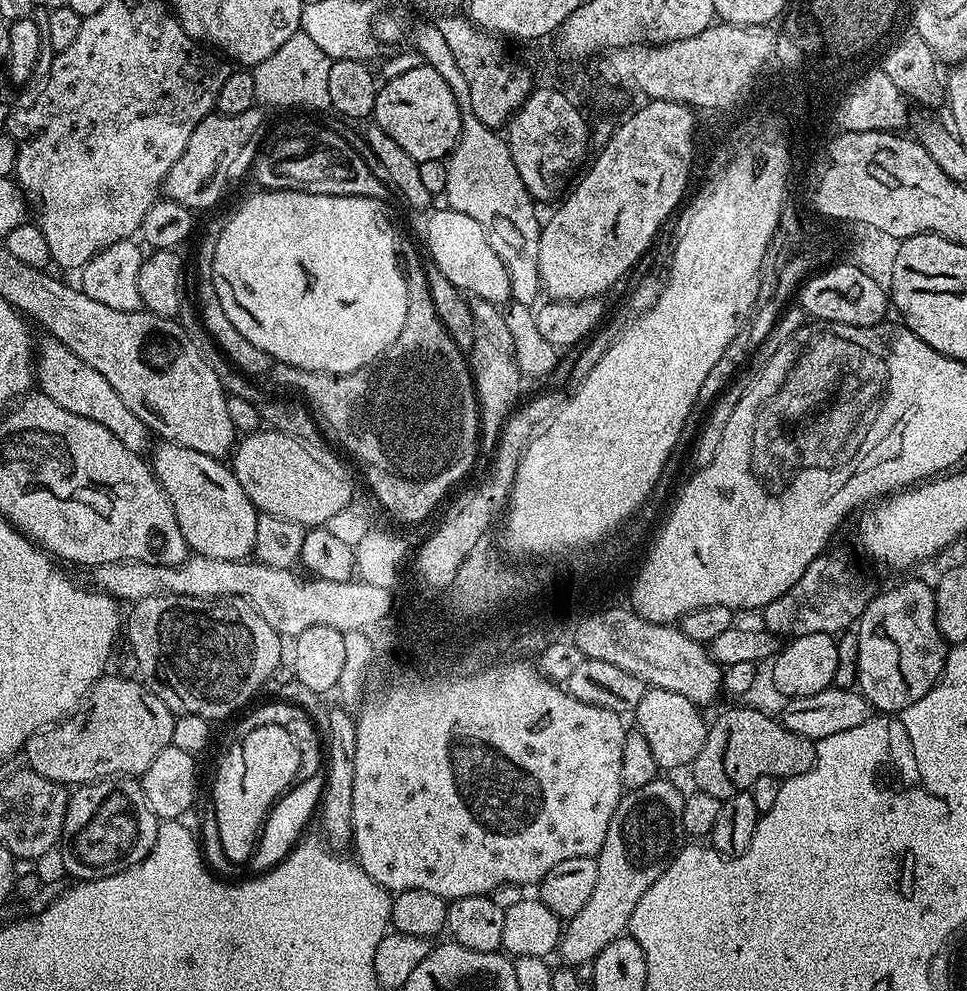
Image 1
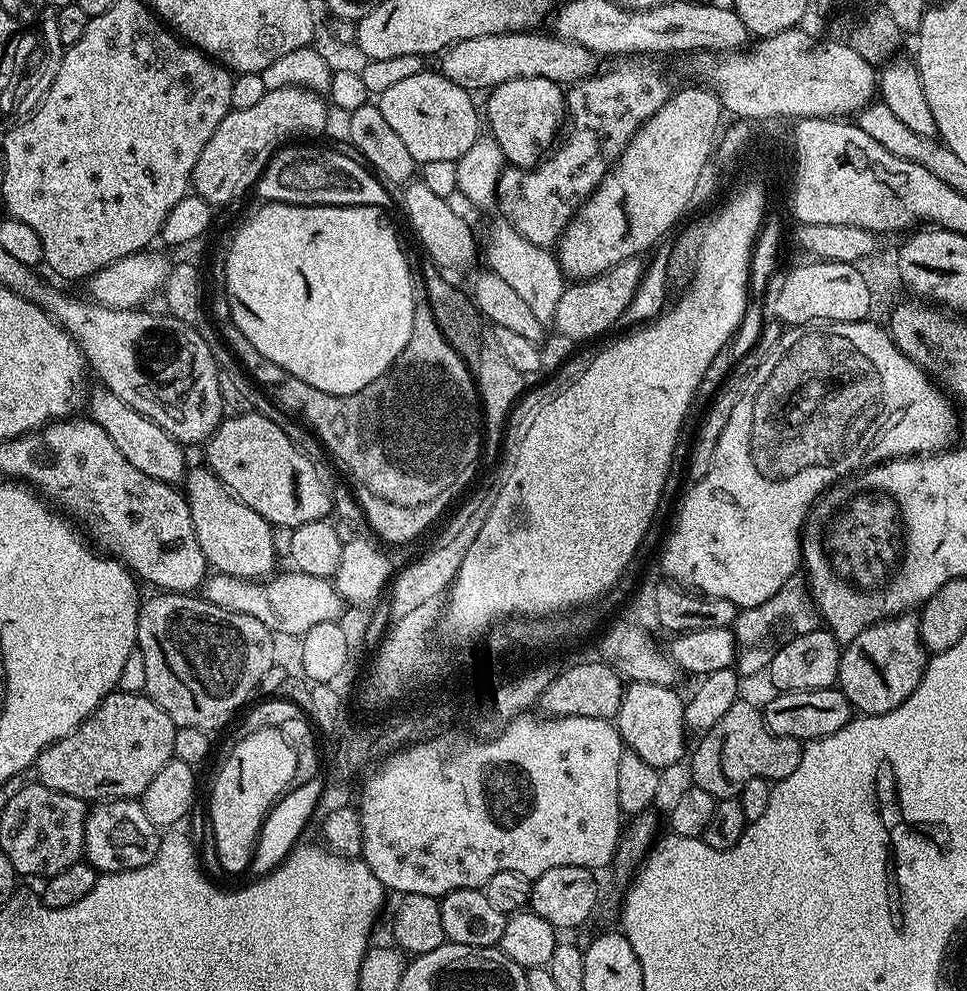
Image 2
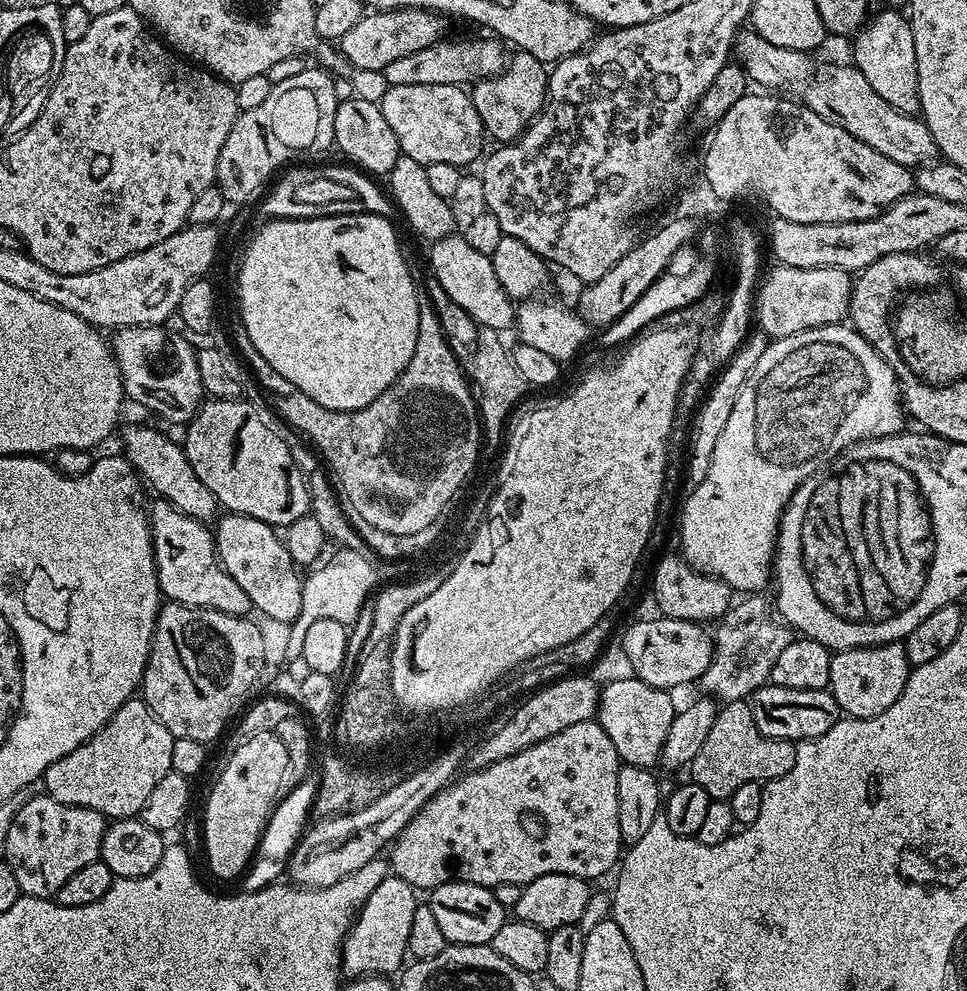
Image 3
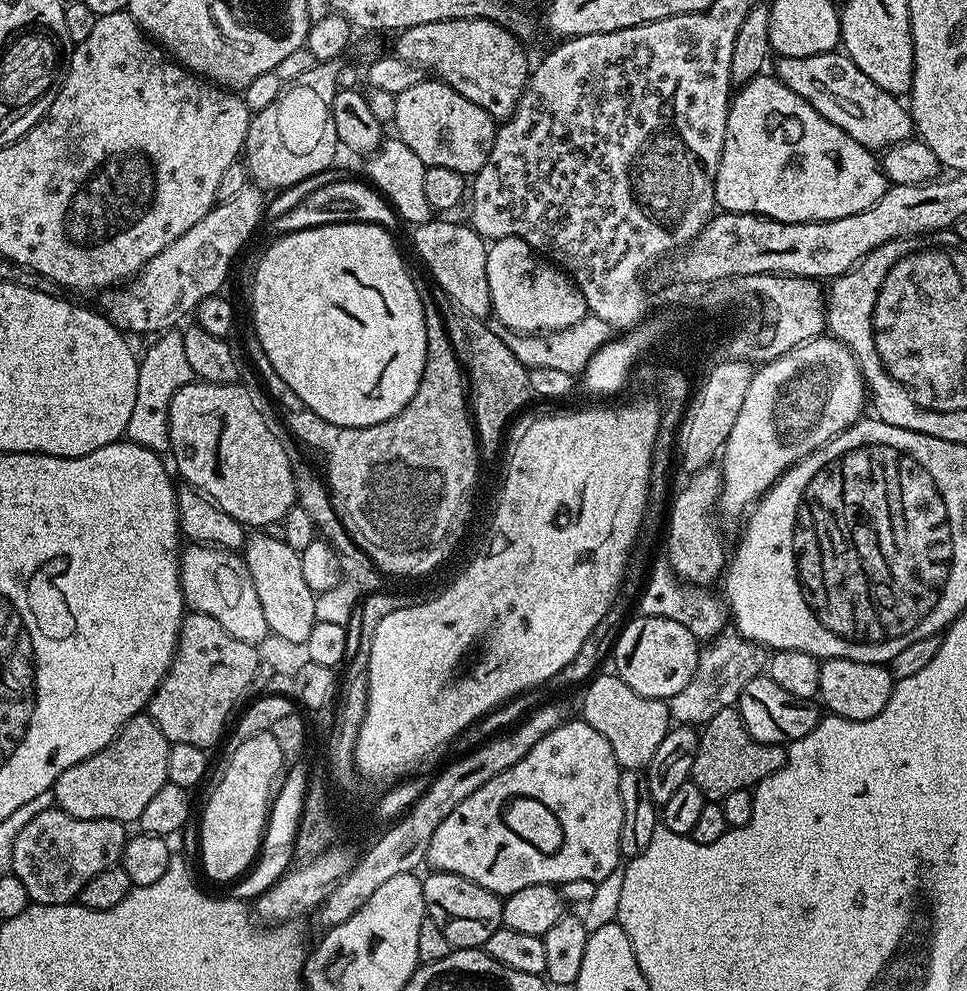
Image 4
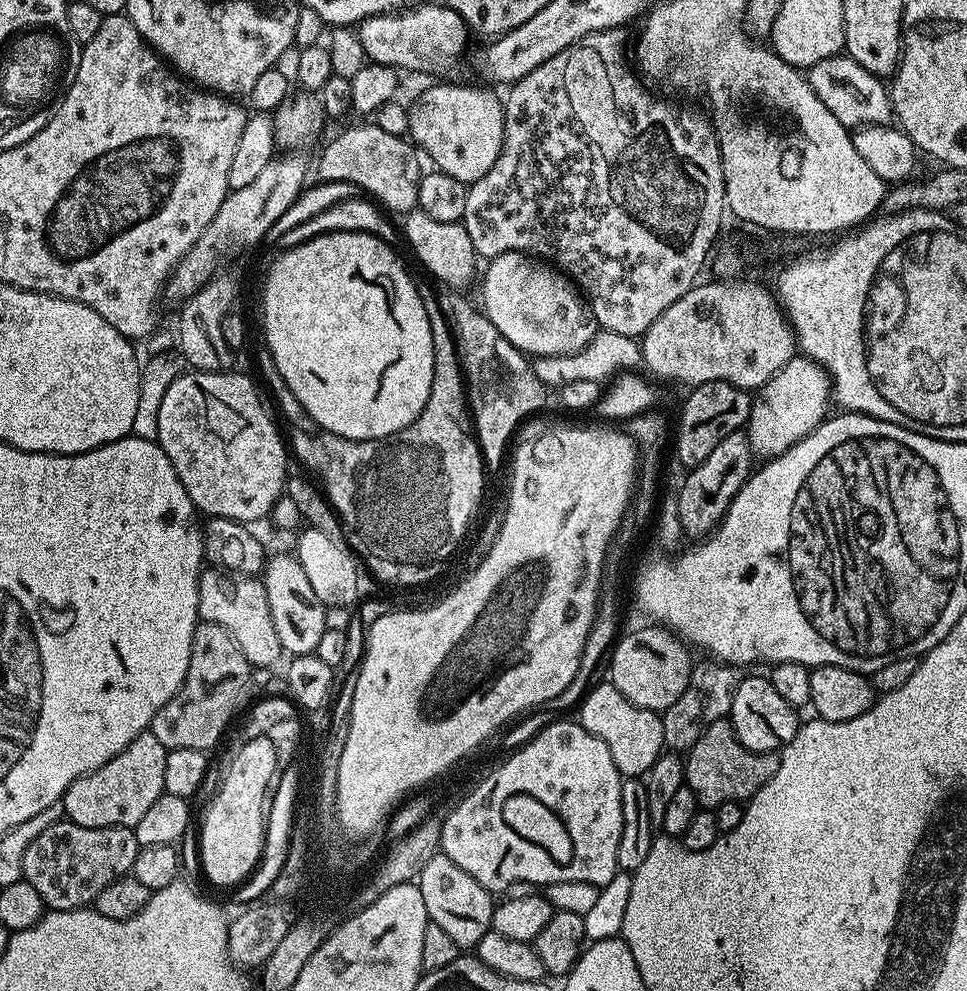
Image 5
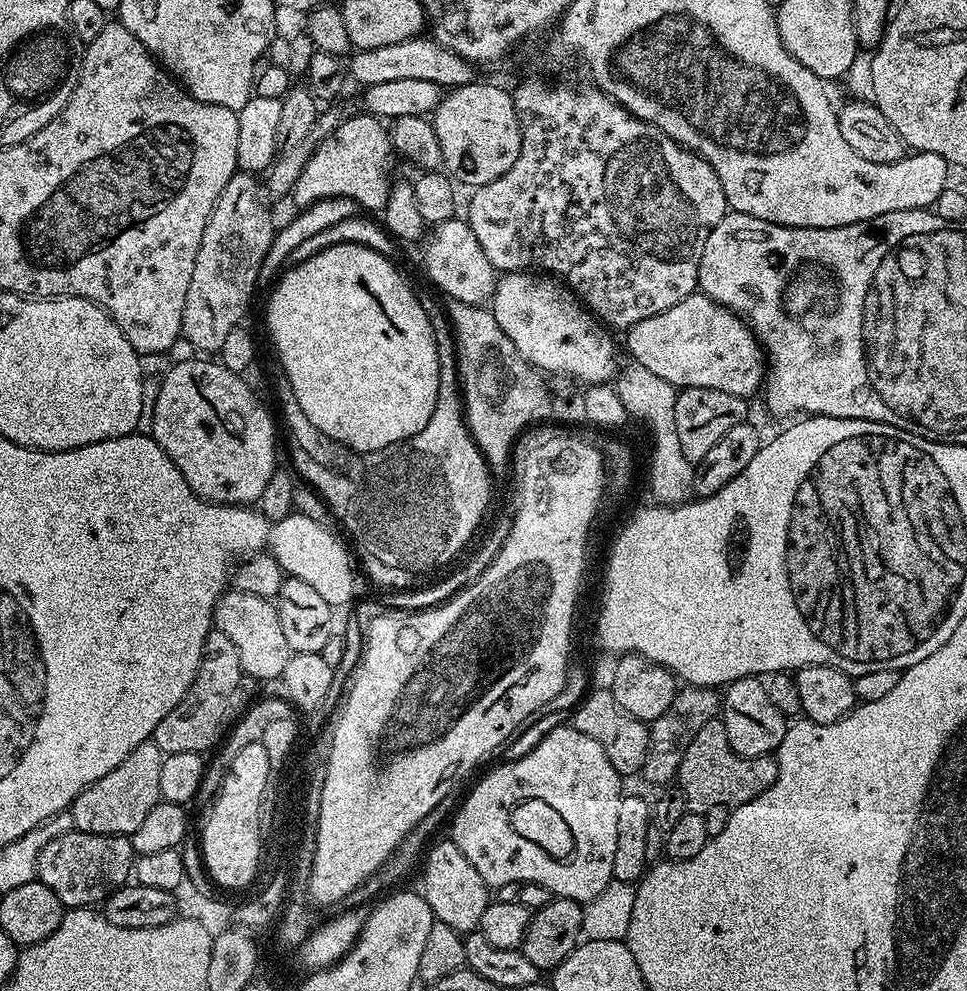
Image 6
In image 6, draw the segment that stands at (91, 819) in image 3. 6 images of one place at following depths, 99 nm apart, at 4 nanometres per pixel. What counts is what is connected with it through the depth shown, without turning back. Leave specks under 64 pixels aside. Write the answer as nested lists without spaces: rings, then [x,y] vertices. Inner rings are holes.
[[[73,830],[54,838],[54,842],[42,850],[38,856],[36,879],[50,886],[65,909],[71,910],[99,905],[112,892],[128,884],[133,872],[134,853],[129,837],[86,834]]]

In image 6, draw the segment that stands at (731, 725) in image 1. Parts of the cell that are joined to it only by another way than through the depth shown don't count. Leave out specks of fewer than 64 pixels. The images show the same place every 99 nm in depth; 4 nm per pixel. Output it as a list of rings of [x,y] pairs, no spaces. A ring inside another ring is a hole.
[[[717,718],[706,722],[706,726],[694,734],[694,742],[682,753],[678,787],[684,794],[687,811],[703,814],[714,806],[726,806],[731,810],[750,802],[770,790],[777,778],[775,755],[739,756],[730,746],[730,738],[726,738],[723,719]]]

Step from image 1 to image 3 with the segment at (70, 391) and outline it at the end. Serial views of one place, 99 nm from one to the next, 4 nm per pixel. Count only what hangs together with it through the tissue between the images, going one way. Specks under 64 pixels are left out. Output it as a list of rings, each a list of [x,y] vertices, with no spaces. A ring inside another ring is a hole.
[[[132,424],[124,432],[124,448],[126,459],[132,463],[141,481],[149,489],[156,491],[161,500],[167,500],[182,514],[201,522],[212,522],[217,519],[218,505],[214,494],[202,483],[202,478],[194,474],[194,466],[190,466],[190,458],[186,458],[183,447],[176,444],[164,432],[151,428],[148,424]]]

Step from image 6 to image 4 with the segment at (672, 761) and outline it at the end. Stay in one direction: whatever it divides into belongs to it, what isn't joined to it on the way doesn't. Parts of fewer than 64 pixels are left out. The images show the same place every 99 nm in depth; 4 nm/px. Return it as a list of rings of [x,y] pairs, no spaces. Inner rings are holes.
[[[725,630],[700,649],[698,666],[686,686],[667,701],[669,717],[677,725],[703,726],[718,710],[733,707],[739,701],[746,682],[761,675],[766,668],[766,652],[761,645],[741,636],[735,630]]]

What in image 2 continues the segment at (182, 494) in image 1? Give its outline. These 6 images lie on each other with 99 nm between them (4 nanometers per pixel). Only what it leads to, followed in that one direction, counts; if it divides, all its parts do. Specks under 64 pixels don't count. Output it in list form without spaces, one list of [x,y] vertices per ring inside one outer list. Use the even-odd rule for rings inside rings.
[[[207,466],[193,467],[186,476],[186,495],[188,497],[188,505],[190,506],[190,518],[194,518],[194,534],[198,534],[198,546],[202,546],[202,554],[208,559],[209,565],[221,576],[237,576],[243,580],[263,580],[273,575],[278,553],[275,544],[275,535],[273,525],[268,523],[266,518],[262,518],[262,514],[258,514],[254,510],[250,510],[250,506],[246,506],[240,499],[232,495],[232,491],[224,485],[224,483],[213,474]]]

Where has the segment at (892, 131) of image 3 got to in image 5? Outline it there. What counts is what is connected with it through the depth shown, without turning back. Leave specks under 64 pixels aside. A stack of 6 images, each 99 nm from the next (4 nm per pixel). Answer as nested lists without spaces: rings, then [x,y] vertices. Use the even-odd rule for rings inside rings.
[[[847,54],[831,56],[807,69],[806,75],[814,94],[838,122],[845,124],[849,130],[860,128],[863,124],[888,124],[893,119],[892,97],[885,81],[881,77],[870,74],[854,58]]]

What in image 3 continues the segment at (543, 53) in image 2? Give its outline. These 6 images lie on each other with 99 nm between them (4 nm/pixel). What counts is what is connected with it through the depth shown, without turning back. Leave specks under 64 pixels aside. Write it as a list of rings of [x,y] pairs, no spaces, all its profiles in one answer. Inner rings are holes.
[[[441,38],[438,42],[434,42],[430,46],[426,46],[426,50],[414,50],[414,54],[405,54],[402,58],[397,58],[395,62],[390,62],[384,67],[384,77],[389,86],[454,86],[459,84],[461,86],[471,86],[476,83],[477,80],[489,80],[492,76],[499,76],[506,67],[506,55],[504,56],[505,45],[501,43],[499,39],[488,38],[492,40],[462,40],[460,42],[456,40],[448,40],[449,38]]]

